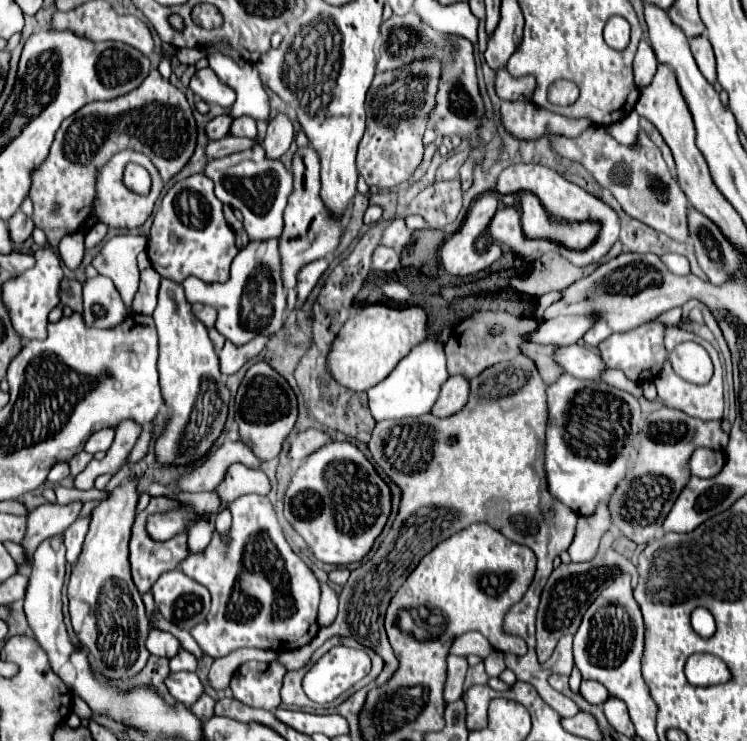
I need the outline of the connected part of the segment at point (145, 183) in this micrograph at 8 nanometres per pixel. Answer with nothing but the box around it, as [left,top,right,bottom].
[123,164,151,196]

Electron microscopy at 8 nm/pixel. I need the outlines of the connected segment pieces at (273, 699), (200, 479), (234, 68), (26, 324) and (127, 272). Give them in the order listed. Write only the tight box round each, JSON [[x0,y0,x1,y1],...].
[[231,662,287,710],[179,440,261,492],[207,52,269,120],[1,248,63,340],[93,236,145,310]]

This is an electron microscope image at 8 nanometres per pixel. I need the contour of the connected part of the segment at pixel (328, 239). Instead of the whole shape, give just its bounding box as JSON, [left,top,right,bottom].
[279,146,343,290]

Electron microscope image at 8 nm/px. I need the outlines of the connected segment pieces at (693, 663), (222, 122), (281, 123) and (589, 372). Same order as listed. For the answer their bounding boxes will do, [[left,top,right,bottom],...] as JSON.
[[685,654,731,686],[207,114,233,140],[263,114,295,158],[555,344,607,380]]

